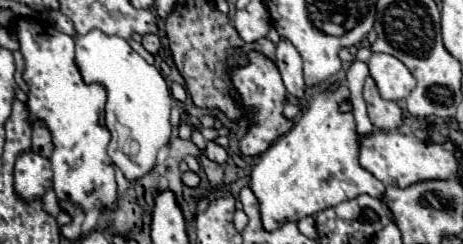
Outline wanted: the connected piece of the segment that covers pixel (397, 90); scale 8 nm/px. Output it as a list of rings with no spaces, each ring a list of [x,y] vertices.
[[[373,54],[367,62],[369,74],[375,80],[381,98],[403,100],[415,88],[415,78],[407,66],[391,54]]]

